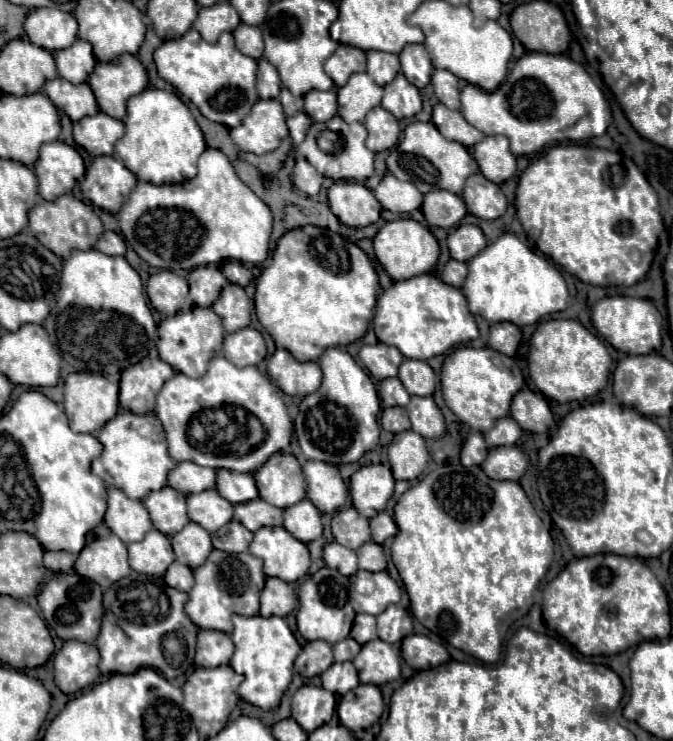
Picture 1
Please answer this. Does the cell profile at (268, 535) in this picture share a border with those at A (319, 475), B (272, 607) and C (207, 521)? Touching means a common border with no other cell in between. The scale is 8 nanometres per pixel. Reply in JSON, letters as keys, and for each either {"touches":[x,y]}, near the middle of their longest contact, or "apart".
{"A":"apart","B":{"touches":[281,579]},"C":"apart"}

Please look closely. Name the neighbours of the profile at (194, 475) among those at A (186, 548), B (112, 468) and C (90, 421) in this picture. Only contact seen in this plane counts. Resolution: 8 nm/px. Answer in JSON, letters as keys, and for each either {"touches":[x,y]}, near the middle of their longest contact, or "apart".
{"A":"apart","B":{"touches":[168,473]},"C":"apart"}

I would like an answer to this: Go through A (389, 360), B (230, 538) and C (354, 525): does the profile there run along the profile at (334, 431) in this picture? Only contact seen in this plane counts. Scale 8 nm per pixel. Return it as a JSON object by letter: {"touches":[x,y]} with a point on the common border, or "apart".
{"A":{"touches":[372,378]},"B":"apart","C":"apart"}

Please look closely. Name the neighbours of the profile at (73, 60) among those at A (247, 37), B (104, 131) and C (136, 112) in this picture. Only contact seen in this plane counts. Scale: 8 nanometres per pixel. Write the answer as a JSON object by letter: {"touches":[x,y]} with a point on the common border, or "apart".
{"A":"apart","B":"apart","C":"apart"}

